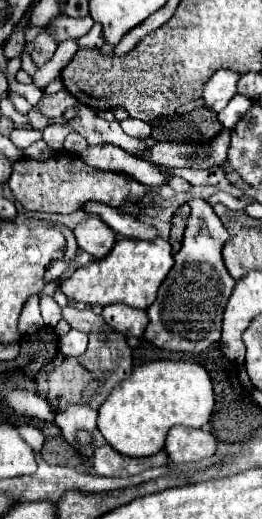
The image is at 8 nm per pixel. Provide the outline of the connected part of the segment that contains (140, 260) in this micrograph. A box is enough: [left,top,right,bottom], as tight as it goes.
[60,238,174,310]

